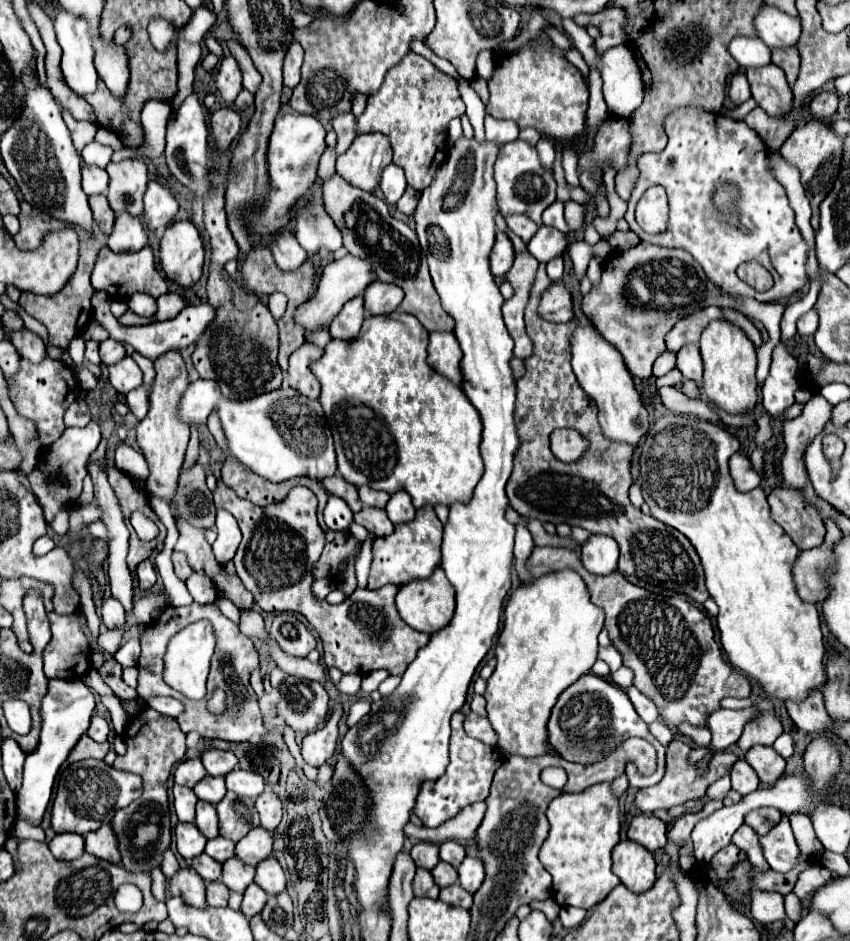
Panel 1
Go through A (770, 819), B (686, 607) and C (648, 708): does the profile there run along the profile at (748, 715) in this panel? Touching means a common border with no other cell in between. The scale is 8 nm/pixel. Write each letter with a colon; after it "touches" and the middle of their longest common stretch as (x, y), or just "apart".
A: apart
B: touches (711, 714)
C: apart

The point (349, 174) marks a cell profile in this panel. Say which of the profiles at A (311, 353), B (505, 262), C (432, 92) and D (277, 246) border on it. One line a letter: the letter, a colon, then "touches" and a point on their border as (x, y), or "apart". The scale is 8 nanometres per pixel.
A: apart
B: apart
C: touches (386, 136)
D: apart

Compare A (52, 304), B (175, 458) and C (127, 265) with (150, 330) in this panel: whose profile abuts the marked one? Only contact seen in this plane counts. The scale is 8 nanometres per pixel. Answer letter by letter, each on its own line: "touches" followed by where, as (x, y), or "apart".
A: touches (90, 302)
B: touches (165, 352)
C: touches (105, 291)

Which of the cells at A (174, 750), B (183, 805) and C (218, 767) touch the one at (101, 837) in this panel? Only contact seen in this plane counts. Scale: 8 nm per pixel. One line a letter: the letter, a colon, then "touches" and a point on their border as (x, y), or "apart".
A: touches (116, 842)
B: apart
C: apart

